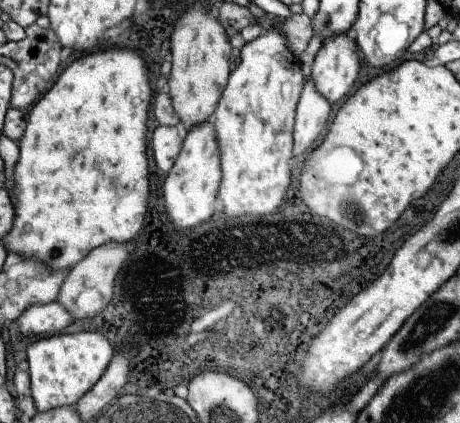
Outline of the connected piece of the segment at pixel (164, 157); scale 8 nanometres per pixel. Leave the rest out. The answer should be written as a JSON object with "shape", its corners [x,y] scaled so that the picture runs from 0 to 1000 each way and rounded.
{"shape":[[[346,296],[328,317],[333,383],[350,407],[365,407],[393,355],[396,331],[378,298]]]}

